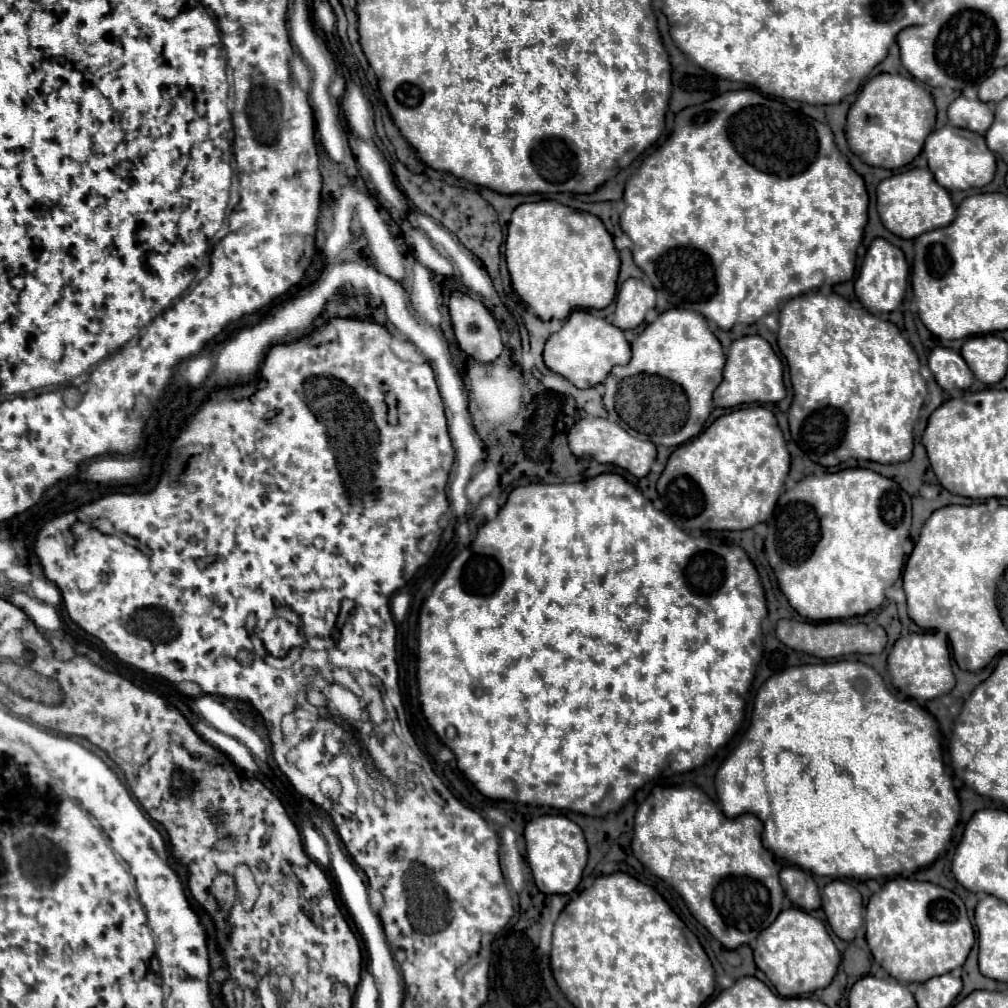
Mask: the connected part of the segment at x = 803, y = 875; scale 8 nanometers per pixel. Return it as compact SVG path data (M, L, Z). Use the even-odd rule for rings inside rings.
M786 867L780 871L780 881L782 887L786 891L786 897L802 907L804 911L812 911L820 907L820 893L818 893L818 885L812 879L810 873L806 873L804 869L798 867Z

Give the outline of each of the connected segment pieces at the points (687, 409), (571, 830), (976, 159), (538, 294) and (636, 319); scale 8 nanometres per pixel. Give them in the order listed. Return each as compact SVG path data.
M668 309L636 337L636 341L632 343L630 363L616 365L612 369L612 375L618 381L616 413L632 431L638 433L638 437L648 439L656 445L678 447L702 433L712 411L712 393L722 381L722 369L724 349L716 335L710 331L706 319L700 313L688 309Z
M542 815L532 819L524 829L526 839L526 859L532 869L534 881L538 889L546 895L552 893L572 893L580 879L588 861L588 847L582 829L566 817L560 815Z
M944 125L928 135L924 143L924 153L928 159L928 167L934 173L938 185L944 189L970 189L970 187L984 187L994 179L996 171L996 157L990 153L984 137L980 133L958 129L952 125Z
M558 201L522 203L514 209L508 237L506 237L506 263L512 277L512 287L518 297L542 321L566 319L576 309L604 309L616 297L616 279L620 271L620 257L612 243L612 235L604 223L586 211L576 211Z
M626 279L616 297L614 325L620 329L638 327L646 313L656 305L656 291L642 279Z

